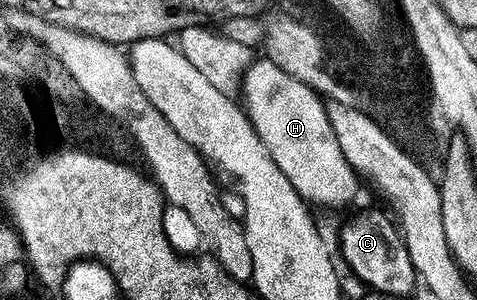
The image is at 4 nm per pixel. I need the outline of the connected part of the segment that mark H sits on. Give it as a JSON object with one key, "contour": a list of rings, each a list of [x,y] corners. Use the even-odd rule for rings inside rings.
{"contour":[[[260,57],[244,75],[242,106],[264,148],[305,203],[313,208],[339,209],[355,197],[357,171],[343,156],[320,95],[278,69],[268,58]]]}

